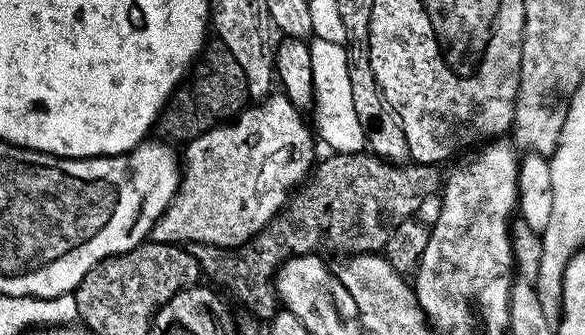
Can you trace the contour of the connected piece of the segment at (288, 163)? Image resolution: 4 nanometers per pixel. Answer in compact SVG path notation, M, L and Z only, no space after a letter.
M272 93L266 99L244 107L234 119L220 123L190 140L186 144L187 156L184 154L181 159L179 191L153 225L150 242L180 245L208 243L230 248L249 242L274 215L286 207L287 200L313 170L316 140L299 115L302 115L300 108L294 107L286 95Z

